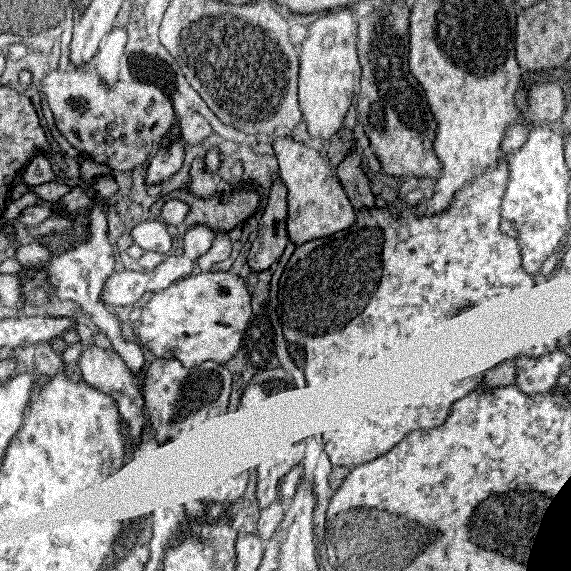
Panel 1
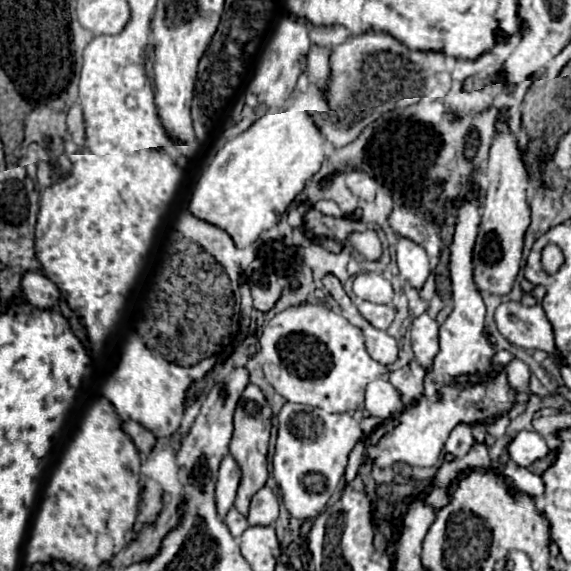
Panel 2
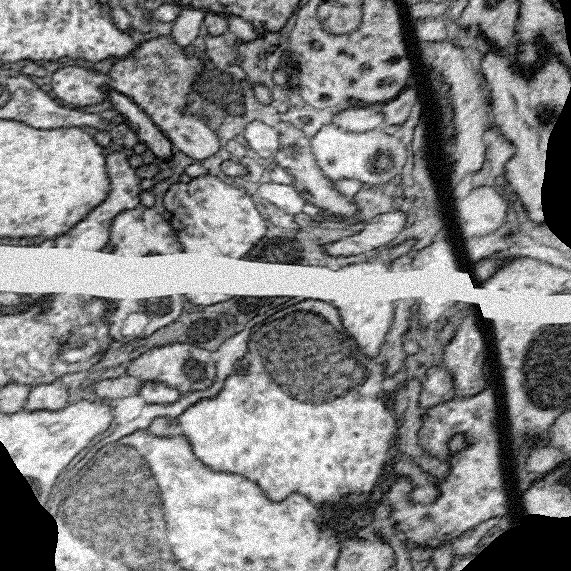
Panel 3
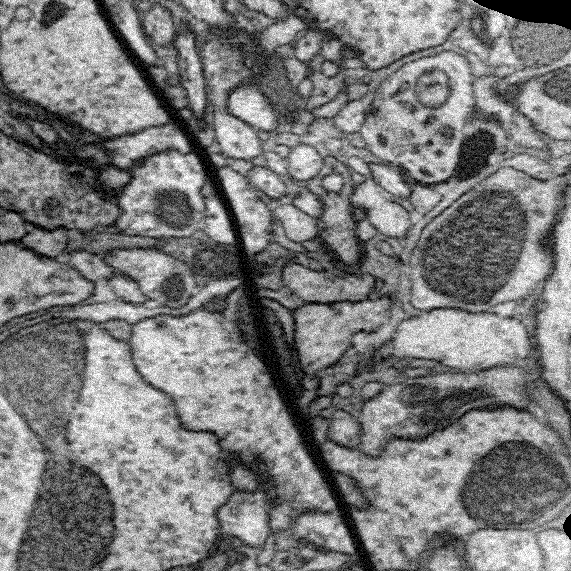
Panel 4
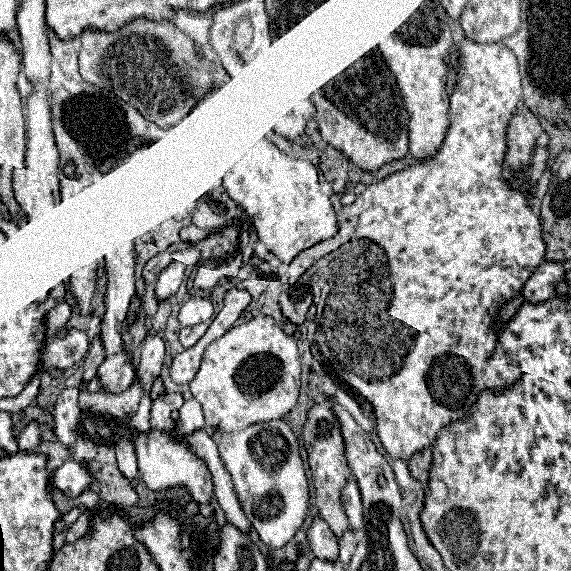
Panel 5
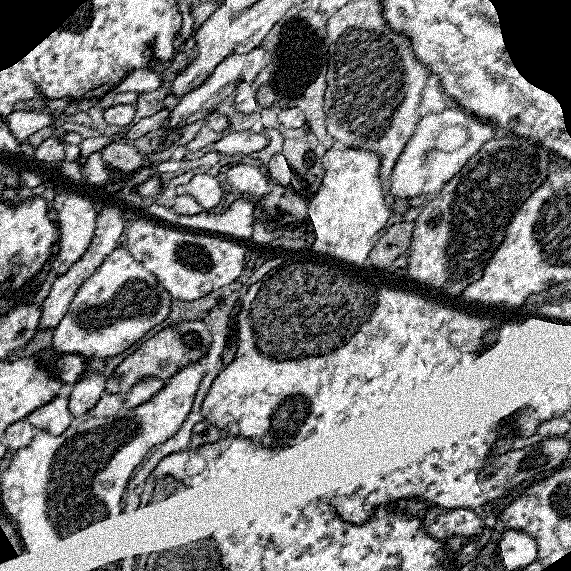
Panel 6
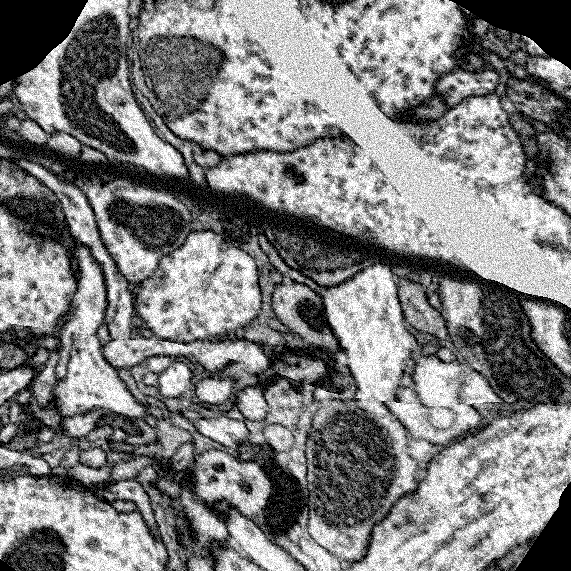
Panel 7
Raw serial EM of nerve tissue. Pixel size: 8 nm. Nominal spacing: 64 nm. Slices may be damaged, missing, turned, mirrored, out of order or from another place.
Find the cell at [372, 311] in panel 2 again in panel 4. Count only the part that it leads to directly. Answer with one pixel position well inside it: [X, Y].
[277, 165]

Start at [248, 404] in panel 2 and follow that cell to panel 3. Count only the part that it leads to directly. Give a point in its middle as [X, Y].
[187, 368]

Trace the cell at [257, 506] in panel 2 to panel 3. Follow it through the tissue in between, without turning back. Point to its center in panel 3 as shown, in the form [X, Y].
[52, 396]

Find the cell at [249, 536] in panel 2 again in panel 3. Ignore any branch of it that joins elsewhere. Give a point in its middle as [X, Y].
[11, 398]

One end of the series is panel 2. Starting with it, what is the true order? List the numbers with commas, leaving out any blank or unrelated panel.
2, 5, 6, 7, 1, 4, 3

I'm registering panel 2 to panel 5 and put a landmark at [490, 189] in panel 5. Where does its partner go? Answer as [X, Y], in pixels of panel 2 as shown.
[89, 188]

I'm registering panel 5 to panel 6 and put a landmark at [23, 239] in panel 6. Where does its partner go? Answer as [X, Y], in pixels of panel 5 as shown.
[172, 525]

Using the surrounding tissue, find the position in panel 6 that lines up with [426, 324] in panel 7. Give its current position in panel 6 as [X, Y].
[393, 234]

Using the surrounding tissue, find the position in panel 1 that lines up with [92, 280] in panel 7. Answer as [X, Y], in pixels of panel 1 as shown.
[121, 395]

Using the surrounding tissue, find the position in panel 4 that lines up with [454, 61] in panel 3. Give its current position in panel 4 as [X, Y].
[540, 211]

